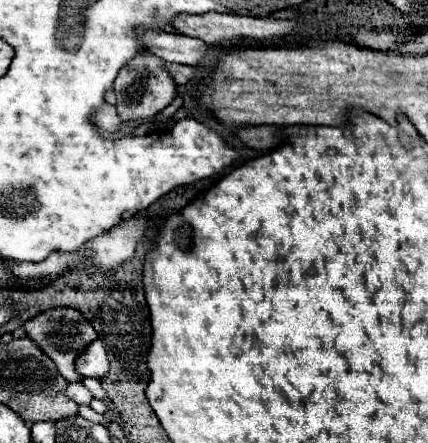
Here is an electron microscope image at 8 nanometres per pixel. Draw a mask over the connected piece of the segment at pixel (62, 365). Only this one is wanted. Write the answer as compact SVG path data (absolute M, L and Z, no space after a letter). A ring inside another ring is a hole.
M53 307L49 311L43 311L37 317L25 321L23 329L25 329L27 337L33 339L39 345L39 349L43 349L43 353L47 353L47 357L51 357L51 361L57 365L59 373L69 383L83 381L83 377L77 373L75 365L77 365L79 355L85 351L85 347L97 339L97 333L81 311L77 311L73 307Z

